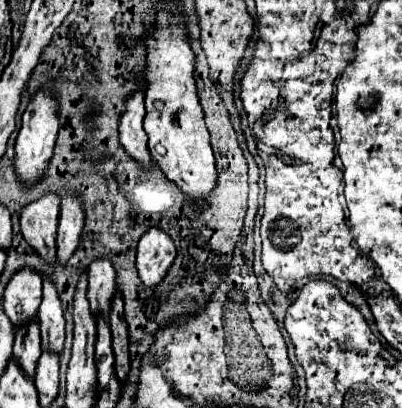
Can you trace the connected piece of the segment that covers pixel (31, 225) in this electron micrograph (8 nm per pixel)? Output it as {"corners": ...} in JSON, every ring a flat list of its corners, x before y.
{"corners":[[47,193,45,197,41,197,35,203,29,203,21,211,21,233,25,241,51,267,57,263,55,257,57,223,59,223,59,197,55,193]]}

